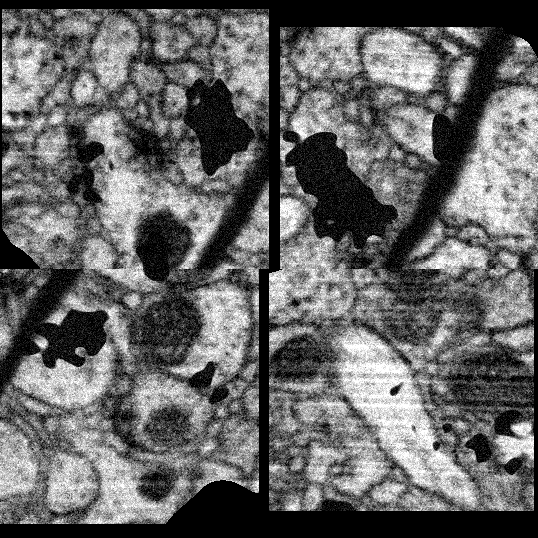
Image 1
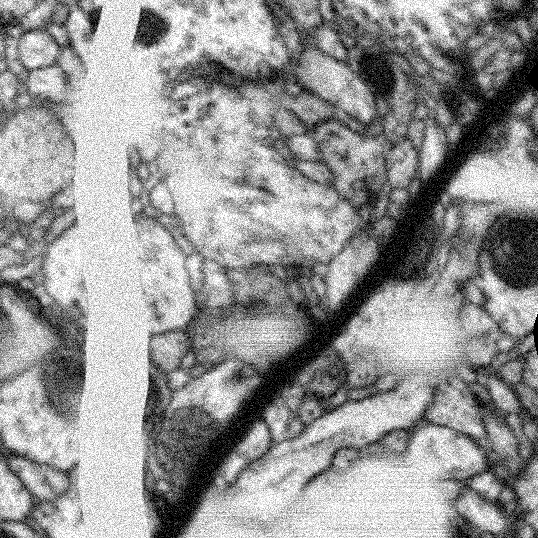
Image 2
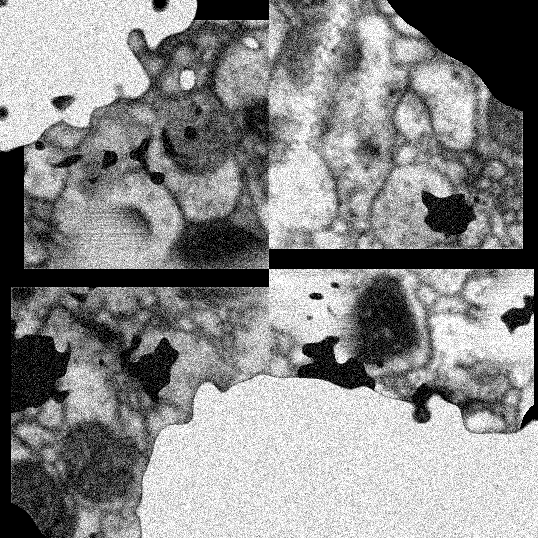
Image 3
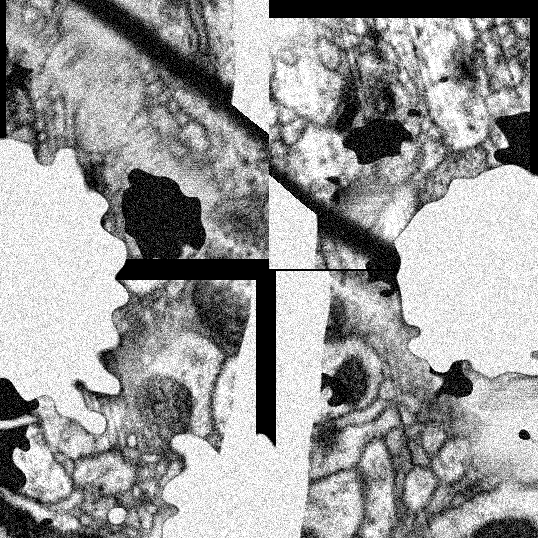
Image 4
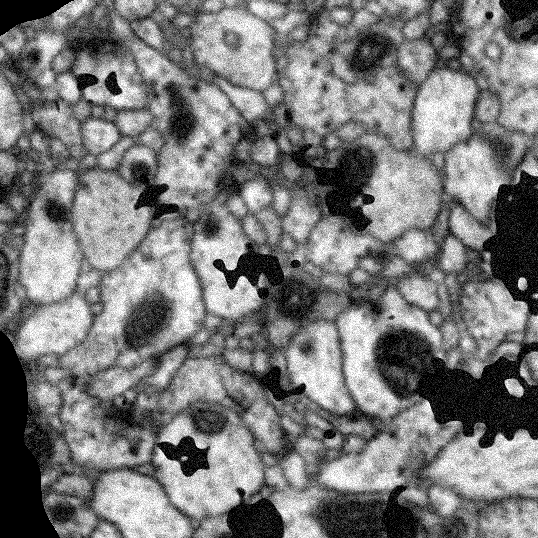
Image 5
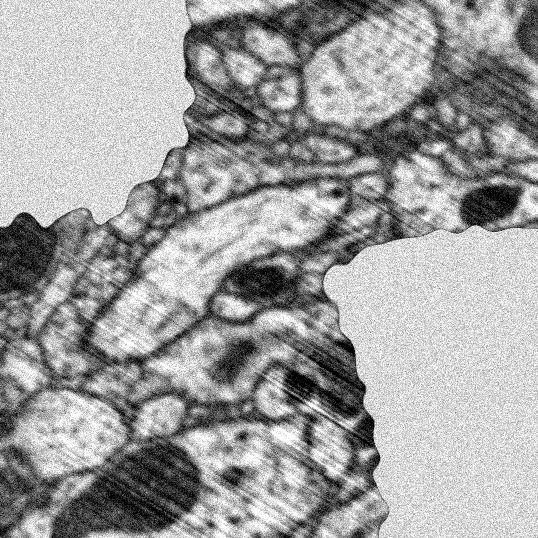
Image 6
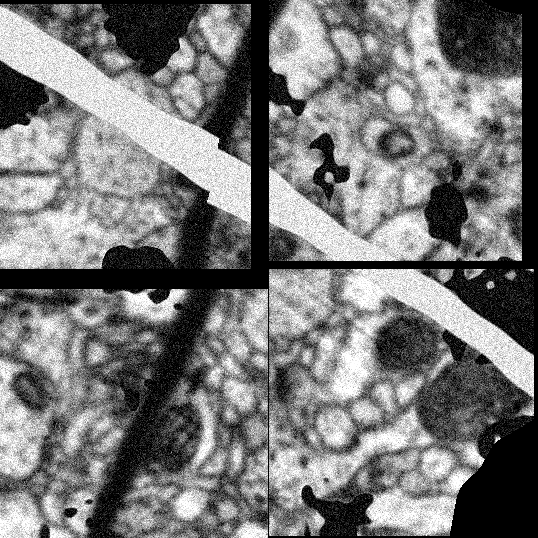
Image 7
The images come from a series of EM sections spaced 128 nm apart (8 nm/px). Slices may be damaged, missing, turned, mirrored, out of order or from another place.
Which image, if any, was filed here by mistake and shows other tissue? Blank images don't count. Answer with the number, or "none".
6

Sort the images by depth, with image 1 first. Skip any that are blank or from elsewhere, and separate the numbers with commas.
1, 2, 4, 3, 7, 5

